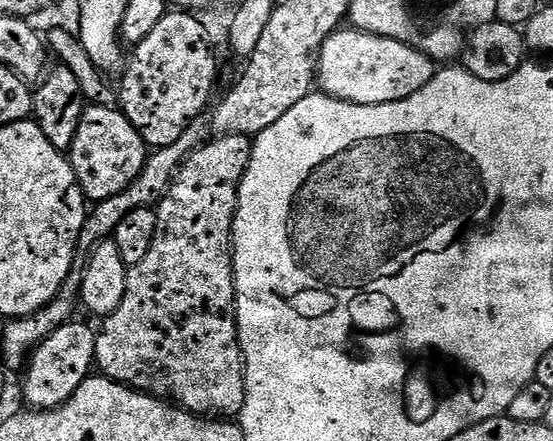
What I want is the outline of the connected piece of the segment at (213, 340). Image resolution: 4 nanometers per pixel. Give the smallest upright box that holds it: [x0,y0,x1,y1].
[95,136,253,420]

